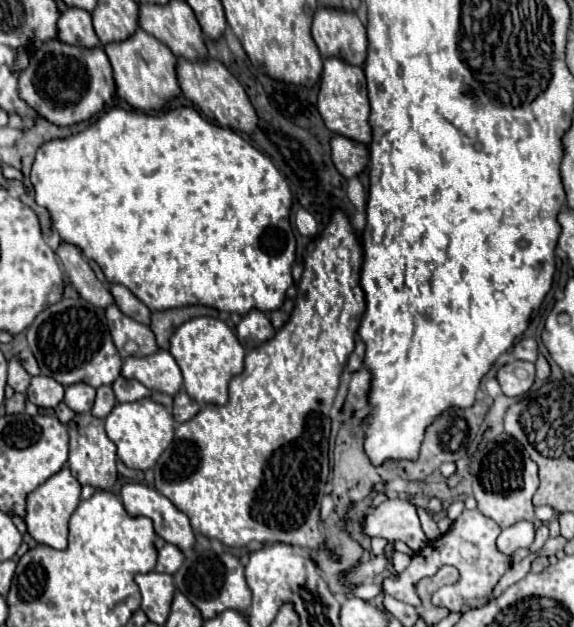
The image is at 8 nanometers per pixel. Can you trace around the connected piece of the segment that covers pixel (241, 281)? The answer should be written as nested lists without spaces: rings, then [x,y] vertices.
[[[114,107],[99,115],[97,121],[87,129],[67,139],[53,139],[37,151],[35,163],[31,167],[31,183],[35,189],[37,205],[45,207],[51,215],[53,229],[61,235],[65,243],[75,245],[87,259],[93,259],[109,283],[125,285],[137,299],[141,299],[151,311],[165,311],[185,305],[207,305],[227,313],[245,315],[251,309],[273,311],[279,309],[285,291],[293,285],[291,265],[295,261],[295,237],[289,223],[291,211],[291,189],[273,161],[249,145],[241,135],[227,127],[219,127],[203,119],[193,107],[179,107],[167,112],[148,114],[134,109],[125,110]]]

